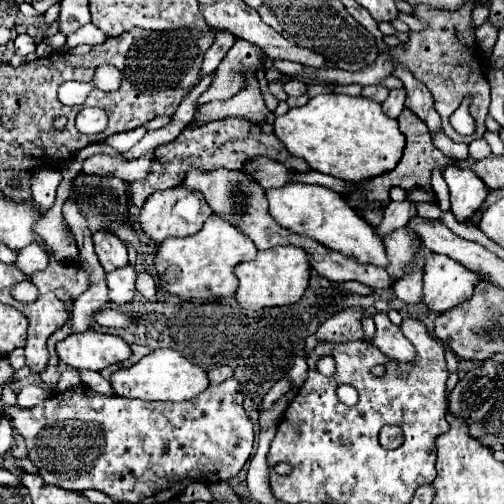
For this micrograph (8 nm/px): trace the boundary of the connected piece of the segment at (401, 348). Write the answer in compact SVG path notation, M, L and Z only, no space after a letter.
M376 313L374 323L376 323L376 333L372 345L376 345L386 357L394 361L412 361L416 357L414 345L402 335L400 327L396 327L386 313Z

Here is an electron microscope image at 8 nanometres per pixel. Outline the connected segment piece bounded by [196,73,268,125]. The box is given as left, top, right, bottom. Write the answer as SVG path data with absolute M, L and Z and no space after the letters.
M248 73L248 85L244 91L240 91L238 95L234 95L228 101L212 101L202 105L196 115L200 117L200 121L196 125L206 125L210 121L216 119L224 119L224 117L248 117L254 123L264 123L266 115L268 115L268 107L262 99L262 93L258 89L258 81L254 73Z

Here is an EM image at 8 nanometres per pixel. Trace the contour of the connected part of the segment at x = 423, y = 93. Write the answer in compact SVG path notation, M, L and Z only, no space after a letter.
M396 65L392 75L404 83L406 107L410 111L414 111L428 125L430 133L434 135L440 129L440 115L434 109L434 101L432 101L430 91L426 89L426 85L416 81L416 77L412 77L412 73L408 73L408 69L404 69L402 65Z

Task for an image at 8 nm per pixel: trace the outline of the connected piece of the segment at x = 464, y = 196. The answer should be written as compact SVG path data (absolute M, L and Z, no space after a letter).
M450 165L448 169L444 169L442 175L450 189L450 203L454 217L458 221L466 221L472 213L476 213L482 207L490 189L470 169L460 169Z

